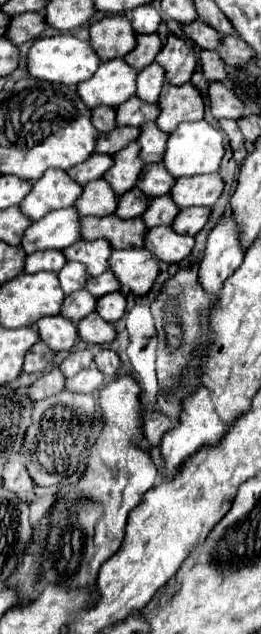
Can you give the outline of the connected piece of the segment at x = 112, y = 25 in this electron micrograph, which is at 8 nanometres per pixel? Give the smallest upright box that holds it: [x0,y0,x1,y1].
[90,16,136,62]

